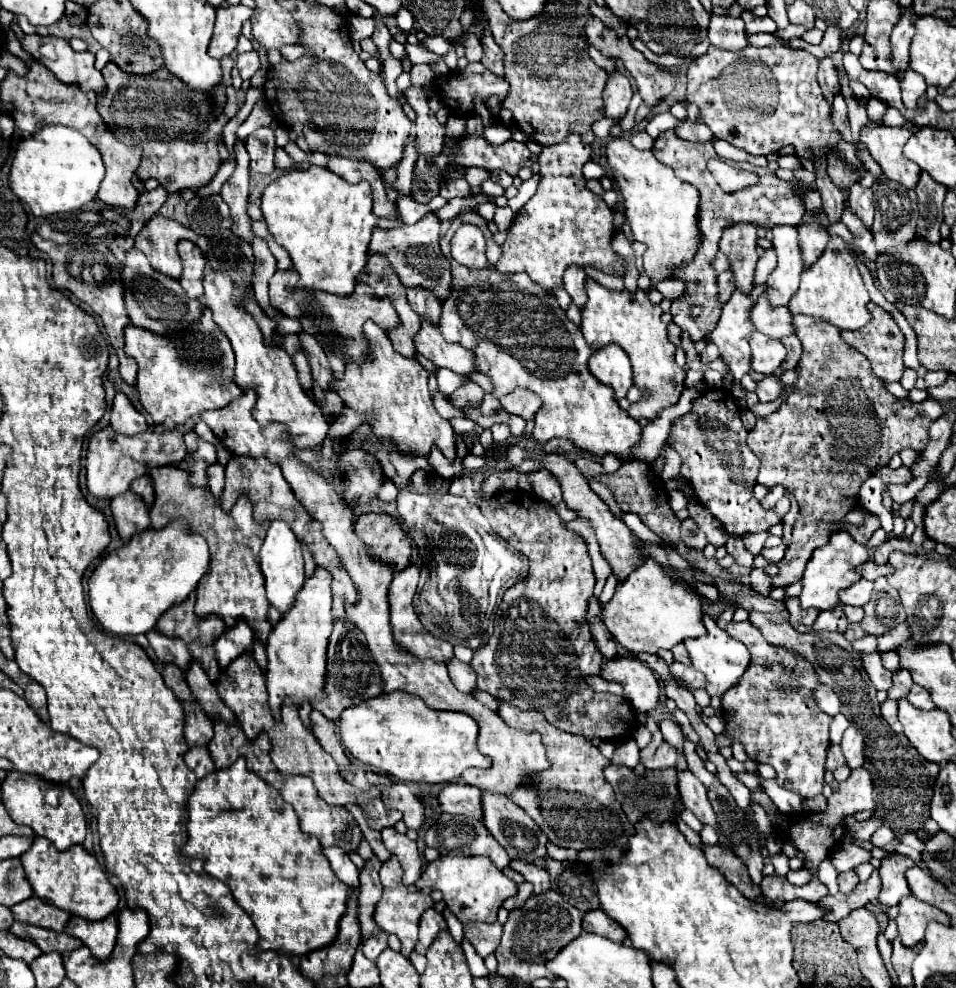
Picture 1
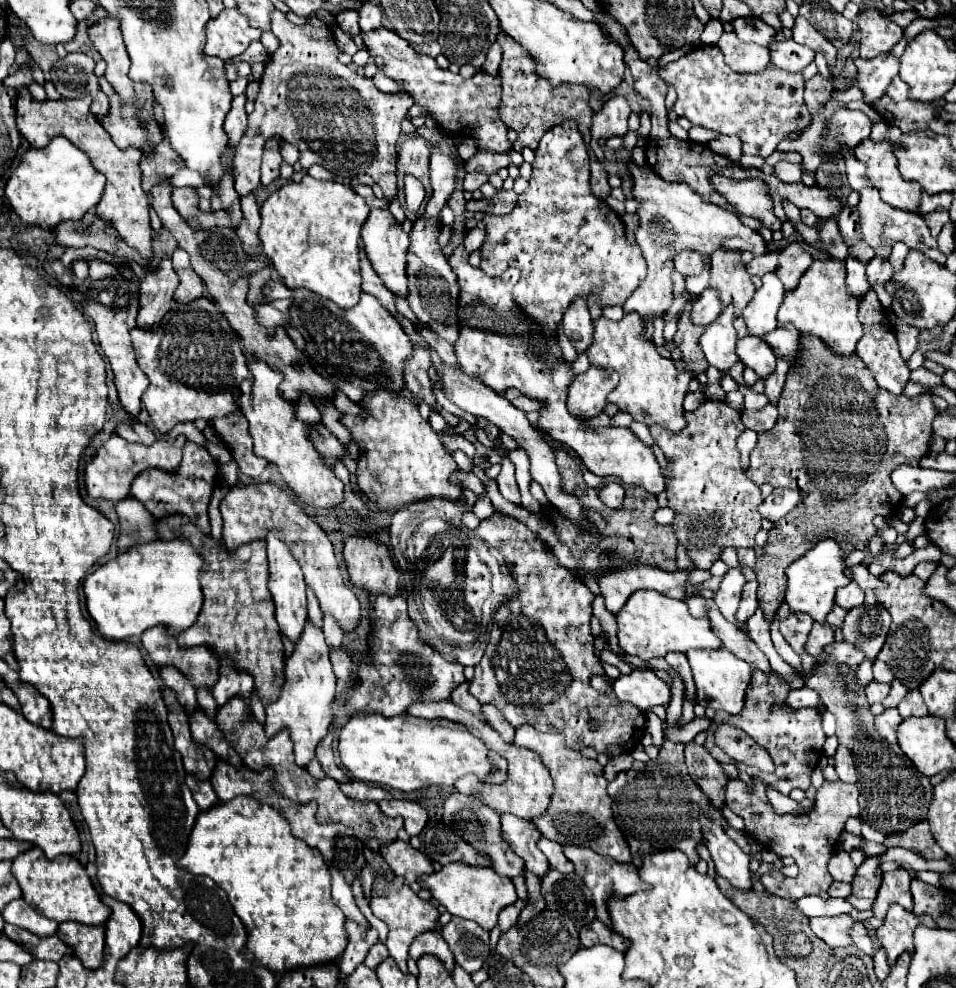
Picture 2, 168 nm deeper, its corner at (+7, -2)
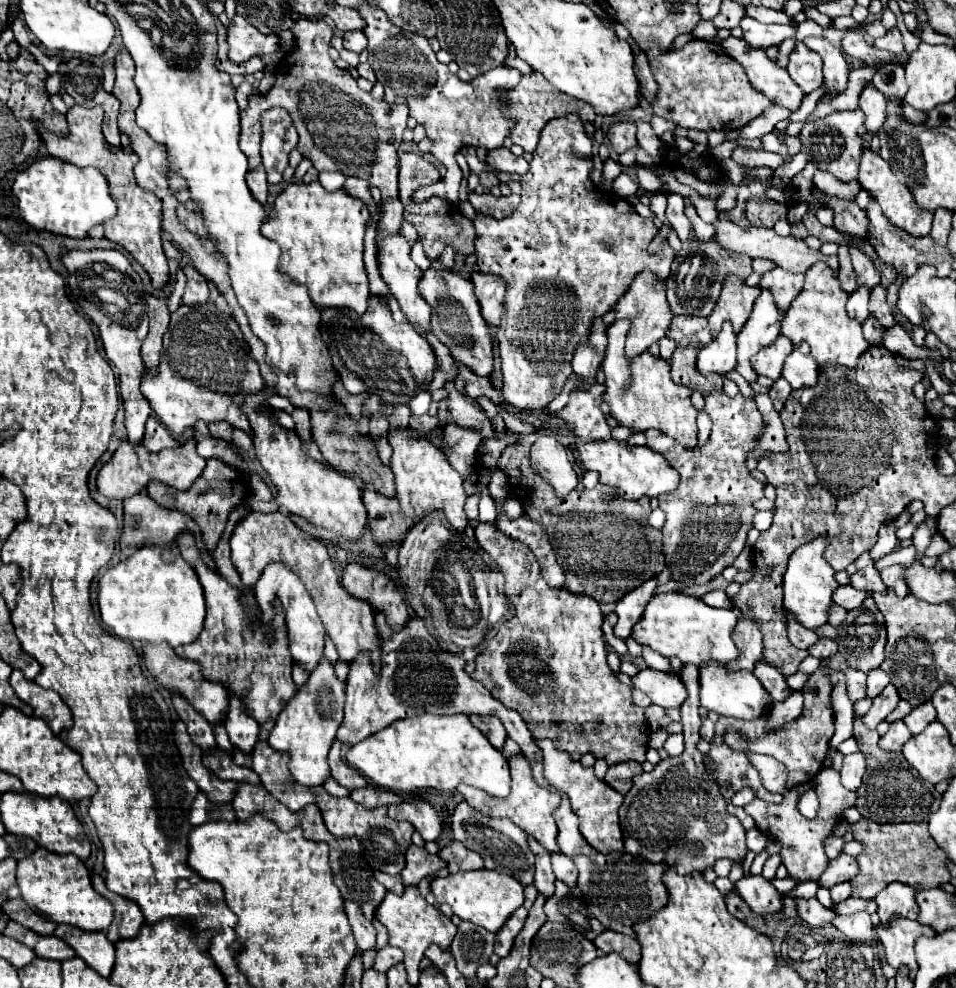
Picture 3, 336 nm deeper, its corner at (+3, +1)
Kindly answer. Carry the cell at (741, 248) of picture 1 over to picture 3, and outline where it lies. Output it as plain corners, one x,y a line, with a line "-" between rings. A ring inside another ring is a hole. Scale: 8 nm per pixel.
728,276
722,286
722,294
714,306
714,312
708,318
712,334
714,336
718,334
724,320
728,320
734,326
734,332
738,334
746,324
746,320
750,318
750,310
758,294
760,294
758,288
750,288
744,284
744,280
736,276

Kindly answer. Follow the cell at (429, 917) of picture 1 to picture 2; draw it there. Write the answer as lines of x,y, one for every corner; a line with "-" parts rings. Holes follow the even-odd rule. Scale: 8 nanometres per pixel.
432,929
430,933
420,933
412,941
412,945
410,945
410,957
412,959
418,959
426,953
440,957
440,961
448,967
448,971
454,969
454,957
452,957
450,947
446,945
446,941
442,941
442,933
438,929

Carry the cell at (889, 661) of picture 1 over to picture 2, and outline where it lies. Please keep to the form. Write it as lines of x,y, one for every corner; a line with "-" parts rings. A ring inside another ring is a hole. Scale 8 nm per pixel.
876,659
876,663
874,663
874,679
882,681
882,683
892,683
892,679
894,679
892,669
886,663
882,663
882,661

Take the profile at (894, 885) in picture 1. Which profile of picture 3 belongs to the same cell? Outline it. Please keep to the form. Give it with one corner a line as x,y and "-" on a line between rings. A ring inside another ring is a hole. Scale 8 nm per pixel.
890,884
886,890
882,890
874,898
878,904
880,924
890,922
892,916
916,920
918,918
918,904
916,904
914,896
916,896
916,892
912,890
912,886
904,886
904,884

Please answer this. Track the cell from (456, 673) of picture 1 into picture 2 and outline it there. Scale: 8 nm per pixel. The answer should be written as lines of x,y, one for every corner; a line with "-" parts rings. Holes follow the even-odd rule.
464,681
464,685
454,687
452,701
454,701
458,707
468,709
468,711
472,711
474,715
478,715
480,719
484,719
484,717
482,717
482,713
480,713
480,701
478,701
478,699
474,699
474,697
468,693
468,681

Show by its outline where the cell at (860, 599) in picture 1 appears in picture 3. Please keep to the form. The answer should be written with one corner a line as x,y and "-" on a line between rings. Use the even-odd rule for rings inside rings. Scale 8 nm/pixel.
846,584
846,586
838,586
832,594
832,602
846,608
846,610
854,610
854,608
860,608
862,602
866,600
866,592
862,590
856,590
854,586

